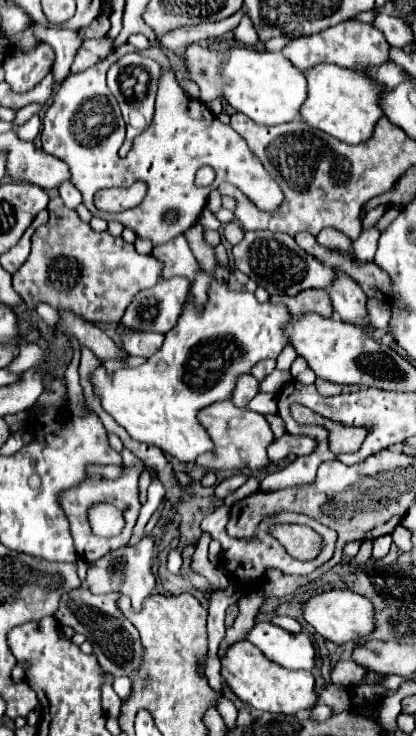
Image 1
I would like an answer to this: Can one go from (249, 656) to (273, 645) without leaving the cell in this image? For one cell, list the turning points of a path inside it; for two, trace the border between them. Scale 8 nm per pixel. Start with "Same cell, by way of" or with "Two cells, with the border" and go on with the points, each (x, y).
Two cells, with the border (247, 639), (250, 644), (260, 649), (265, 659), (271, 660), (290, 670), (312, 671)

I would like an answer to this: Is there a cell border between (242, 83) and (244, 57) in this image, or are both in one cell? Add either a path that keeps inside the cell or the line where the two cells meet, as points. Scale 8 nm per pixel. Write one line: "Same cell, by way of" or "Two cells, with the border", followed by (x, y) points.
Same cell, by way of (242, 70)

